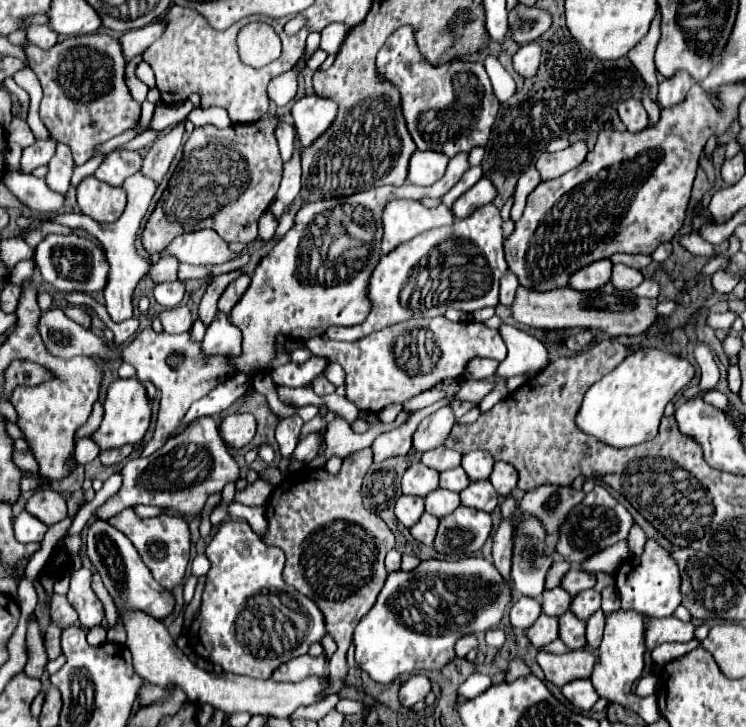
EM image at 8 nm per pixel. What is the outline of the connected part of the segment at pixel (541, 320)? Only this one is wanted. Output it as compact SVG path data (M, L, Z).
M612 283L598 287L594 291L576 291L572 287L556 287L550 291L534 291L518 287L516 299L512 303L512 315L516 321L532 327L546 329L600 329L614 337L618 335L640 335L646 331L652 321L656 321L654 307L656 299L644 299L632 291L618 291Z

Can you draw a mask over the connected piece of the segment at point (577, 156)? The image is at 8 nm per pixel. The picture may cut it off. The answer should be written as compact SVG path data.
M584 141L572 143L568 149L558 151L558 153L542 153L536 161L536 169L542 177L542 181L556 179L572 169L576 169L584 159L586 159L588 147Z

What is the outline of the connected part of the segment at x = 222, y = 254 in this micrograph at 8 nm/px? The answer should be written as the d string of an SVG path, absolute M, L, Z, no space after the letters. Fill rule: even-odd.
M200 229L194 233L184 233L172 241L168 249L160 253L164 255L174 255L182 263L192 263L192 265L208 265L208 263L226 263L231 259L238 259L240 253L230 251L228 243L218 237L216 231L210 229Z

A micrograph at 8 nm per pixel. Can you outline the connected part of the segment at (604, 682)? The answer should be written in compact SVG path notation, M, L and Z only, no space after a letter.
M616 611L614 615L606 615L606 629L604 629L604 639L602 645L598 647L598 659L594 673L590 677L596 693L606 699L608 703L620 703L624 705L628 695L632 695L632 685L634 681L640 679L642 669L644 669L644 639L642 639L642 623L644 617L638 615L636 611Z

